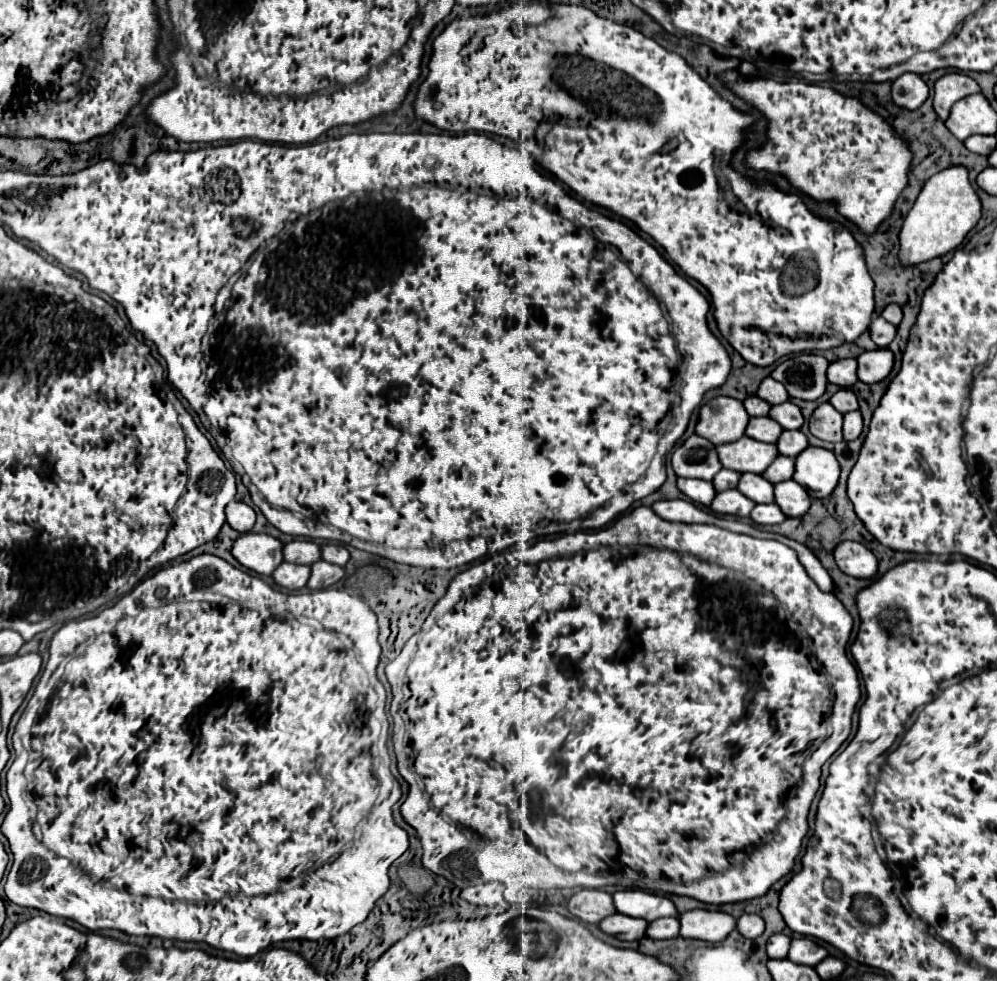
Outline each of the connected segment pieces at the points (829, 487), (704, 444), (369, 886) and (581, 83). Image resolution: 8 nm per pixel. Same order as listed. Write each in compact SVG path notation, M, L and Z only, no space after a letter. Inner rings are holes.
M809 446L795 458L793 480L799 482L811 498L827 498L837 486L841 466L835 454L821 446Z
M697 434L689 436L673 452L671 464L677 476L701 478L701 480L713 480L715 474L723 468L715 446Z
M199 554L145 578L115 606L105 608L101 614L67 622L54 634L49 654L39 683L12 737L16 758L7 772L7 796L11 808L1 824L1 832L9 840L15 856L5 882L5 894L11 902L53 916L71 918L89 930L117 928L133 936L207 942L239 956L255 956L269 944L283 940L331 940L365 922L375 902L387 892L387 870L409 848L409 834L395 824L391 812L391 806L401 798L399 782L389 770L383 770L383 786L389 788L383 790L381 802L377 782L373 782L377 772L371 762L371 746L375 739L387 742L391 725L386 709L386 690L375 674L381 656L379 622L375 612L371 612L363 600L337 588L285 594L215 554ZM125 616L129 616L127 620L135 620L131 622L133 630L117 630L119 620ZM63 660L67 664L61 678L57 679L57 665ZM317 728L321 734L329 736L323 738L321 746L317 742ZM357 822L363 822L359 838L355 838Z
M565 4L555 6L555 16L551 16L549 20L545 20L537 26L527 26L527 30L525 30L525 26L517 24L515 10L509 10L507 14L501 14L501 10L499 10L499 12L489 14L489 16L455 20L443 30L441 36L437 36L433 40L433 56L429 62L429 76L419 86L415 110L417 110L417 116L421 120L431 122L431 124L439 126L441 130L449 130L449 132L457 132L457 134L461 134L461 132L491 132L497 136L507 136L515 142L529 142L533 156L537 158L537 162L545 170L555 174L561 182L565 182L577 194L585 196L585 200L599 204L603 208L609 208L611 212L619 214L621 218L635 222L643 232L653 236L669 252L669 256L683 268L683 272L689 278L695 278L697 282L701 282L711 292L719 332L723 334L723 338L729 340L729 344L747 362L751 362L755 366L771 366L781 356L787 356L793 352L829 350L829 348L841 346L845 342L853 342L871 324L873 280L867 272L867 266L863 260L863 250L861 250L859 242L845 228L835 228L827 220L811 214L797 194L783 194L781 190L775 190L773 186L769 186L765 182L751 182L751 180L743 178L741 174L733 172L729 168L729 158L731 158L733 150L741 144L743 130L751 124L749 116L739 114L737 110L731 108L729 102L721 100L719 94L679 54L665 50L655 40L643 36L641 32L637 32L633 28L625 28L621 24L599 18L597 14L593 14L591 10L587 10L583 6L565 6ZM729 194L735 194L735 198L739 202L729 200L727 198Z

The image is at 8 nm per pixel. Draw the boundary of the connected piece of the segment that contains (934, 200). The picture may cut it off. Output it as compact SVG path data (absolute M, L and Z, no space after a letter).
M949 166L931 176L921 188L913 208L909 210L899 240L901 264L919 264L935 256L943 256L955 250L967 236L967 232L981 218L981 200L969 182L969 170L965 166Z

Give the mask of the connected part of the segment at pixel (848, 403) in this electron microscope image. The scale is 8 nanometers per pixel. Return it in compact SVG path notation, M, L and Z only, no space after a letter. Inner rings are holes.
M841 388L839 392L835 392L833 396L831 396L831 400L829 400L839 412L843 412L843 414L847 414L847 412L851 412L851 410L855 410L855 408L859 408L859 404L857 404L857 396L855 396L855 392L853 390L845 390L845 388Z

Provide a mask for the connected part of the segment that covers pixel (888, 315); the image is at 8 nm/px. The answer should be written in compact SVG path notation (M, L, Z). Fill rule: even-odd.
M889 304L885 310L883 310L883 314L881 314L887 322L891 322L891 324L899 324L901 322L901 318L903 318L903 310L901 310L901 306L899 304Z

